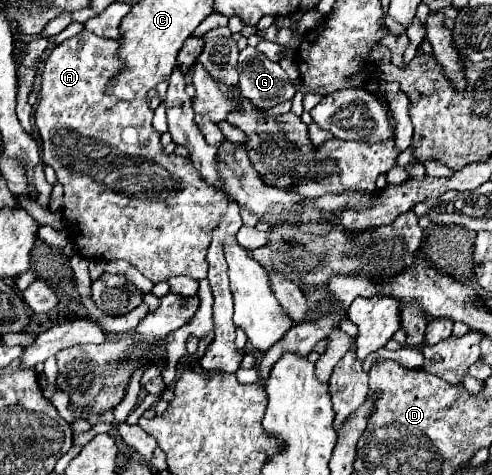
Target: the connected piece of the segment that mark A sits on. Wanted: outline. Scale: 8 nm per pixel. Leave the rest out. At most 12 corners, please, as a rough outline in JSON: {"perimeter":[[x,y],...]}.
{"perimeter":[[116,40],[44,62],[42,160],[88,260],[202,280],[232,206],[104,94]]}

